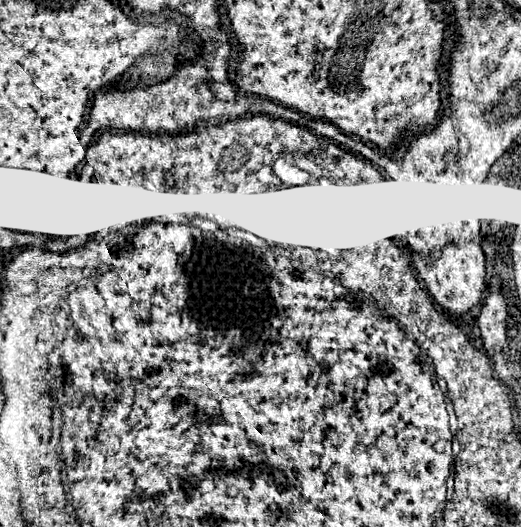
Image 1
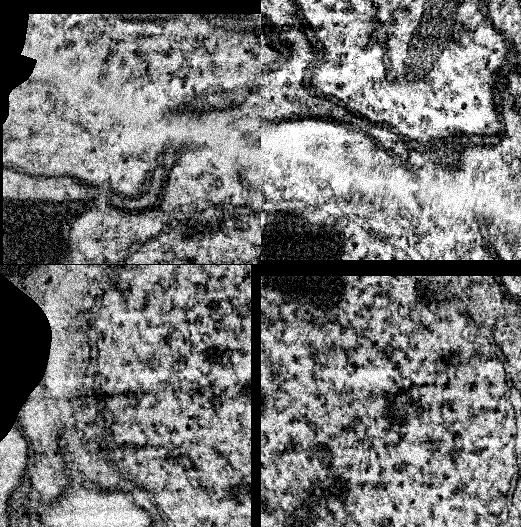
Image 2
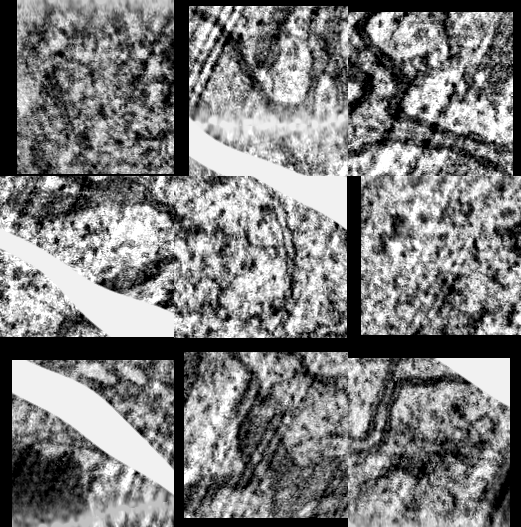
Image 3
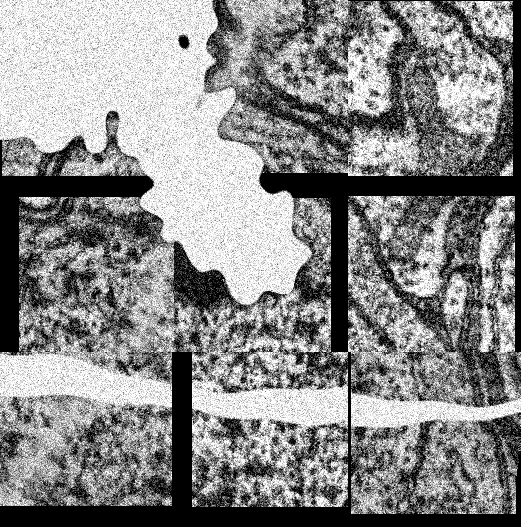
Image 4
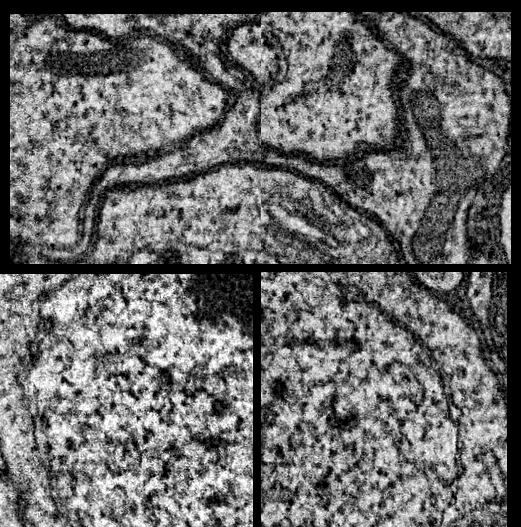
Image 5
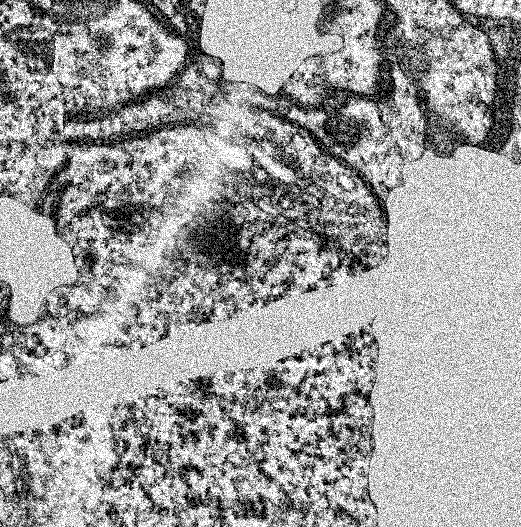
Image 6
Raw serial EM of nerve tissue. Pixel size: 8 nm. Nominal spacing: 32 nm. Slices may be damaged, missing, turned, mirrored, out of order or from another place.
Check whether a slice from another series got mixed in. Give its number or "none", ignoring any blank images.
none

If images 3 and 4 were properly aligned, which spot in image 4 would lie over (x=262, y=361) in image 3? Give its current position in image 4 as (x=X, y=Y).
(x=424, y=20)

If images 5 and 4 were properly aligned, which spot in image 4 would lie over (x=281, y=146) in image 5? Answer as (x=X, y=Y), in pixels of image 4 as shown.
(x=296, y=96)

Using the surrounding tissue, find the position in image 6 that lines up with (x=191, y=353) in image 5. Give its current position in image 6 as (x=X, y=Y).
(x=162, y=290)

